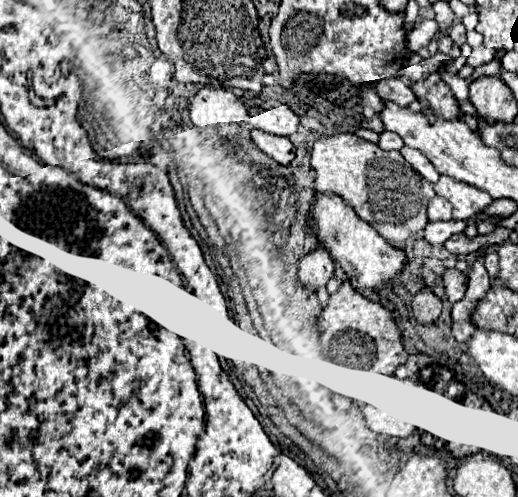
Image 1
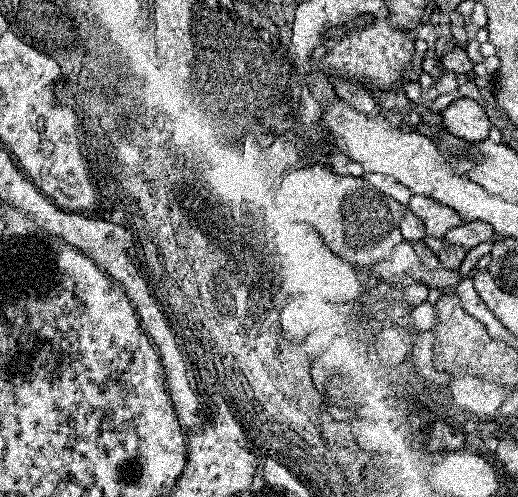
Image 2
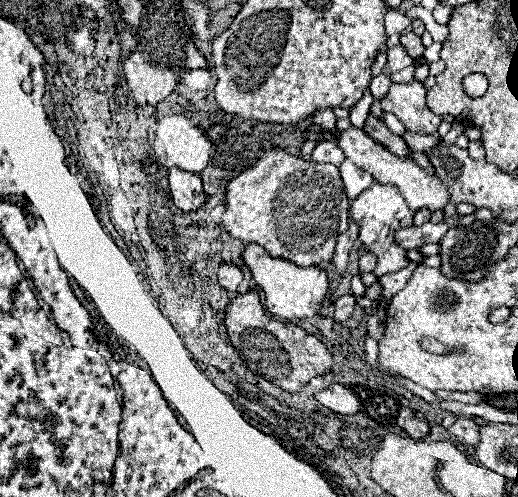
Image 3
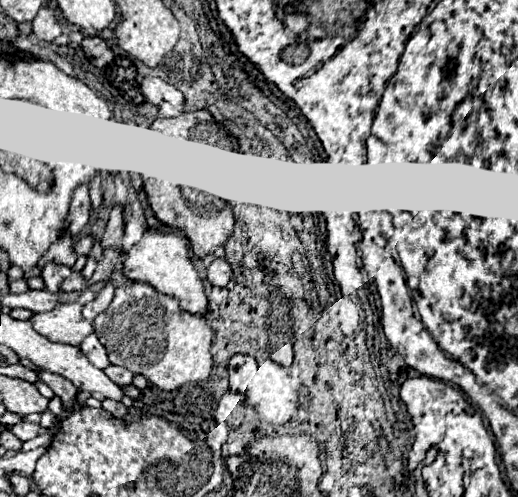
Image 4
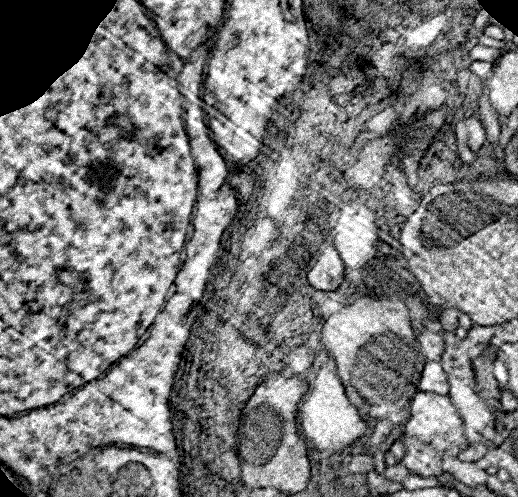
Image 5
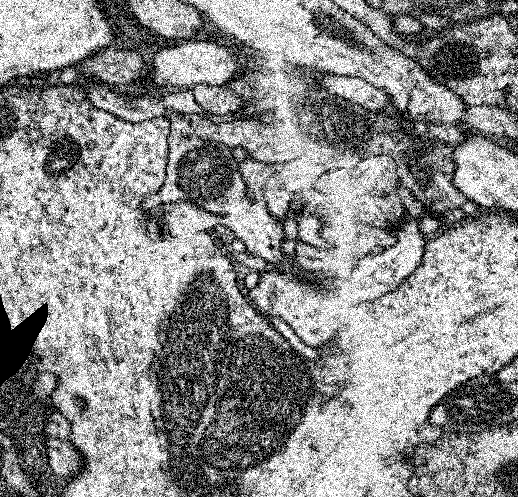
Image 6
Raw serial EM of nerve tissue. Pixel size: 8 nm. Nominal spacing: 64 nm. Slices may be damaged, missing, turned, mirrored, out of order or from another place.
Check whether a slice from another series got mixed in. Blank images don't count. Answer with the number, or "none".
6

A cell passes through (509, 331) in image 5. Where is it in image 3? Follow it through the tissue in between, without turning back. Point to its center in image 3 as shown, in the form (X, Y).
(380, 85)

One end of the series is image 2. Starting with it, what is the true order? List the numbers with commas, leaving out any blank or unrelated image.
2, 1, 4, 3, 5

